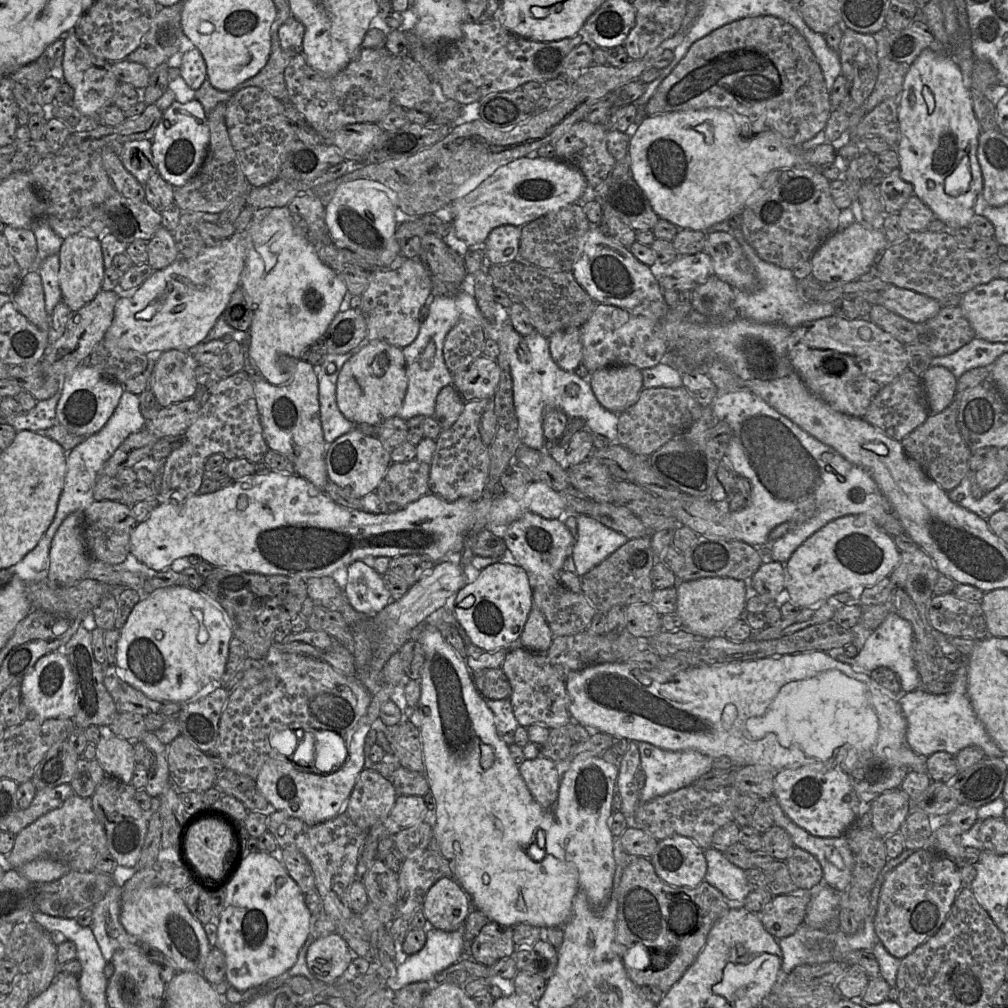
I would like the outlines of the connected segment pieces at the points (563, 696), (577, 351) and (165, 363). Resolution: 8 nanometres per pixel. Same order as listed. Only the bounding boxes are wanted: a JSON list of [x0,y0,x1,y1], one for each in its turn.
[[501,647,571,729],[548,328,583,372],[149,349,198,407]]

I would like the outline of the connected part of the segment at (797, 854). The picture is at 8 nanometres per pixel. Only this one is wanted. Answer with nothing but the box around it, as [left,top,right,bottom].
[785,847,823,891]

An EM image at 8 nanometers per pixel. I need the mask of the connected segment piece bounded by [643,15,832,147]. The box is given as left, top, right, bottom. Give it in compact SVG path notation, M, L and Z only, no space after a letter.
M769 15L746 17L733 21L729 24L715 29L708 35L694 42L684 58L661 82L661 84L658 86L657 90L650 98L650 100L646 103L643 109L646 116L654 116L677 111L701 110L706 108L719 108L731 112L734 116L744 116L747 119L742 119L742 122L747 122L750 125L752 136L766 130L773 130L780 134L782 139L787 144L793 147L800 147L803 143L809 141L818 132L823 130L832 111L829 91L827 90L821 67L807 40L794 26L792 26L788 22L778 17Z

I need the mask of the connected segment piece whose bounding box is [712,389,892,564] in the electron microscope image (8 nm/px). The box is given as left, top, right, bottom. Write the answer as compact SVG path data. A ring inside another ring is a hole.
M742 389L719 394L712 404L712 410L717 421L727 422L732 429L725 462L735 475L748 479L752 485L751 503L741 511L730 512L735 522L736 539L755 547L769 547L769 558L772 561L785 564L805 540L839 517L868 515L877 523L878 518L892 512L887 499L866 470L847 461L833 448L811 436L751 391ZM791 519L802 524L780 539L769 543L770 532L779 524Z

